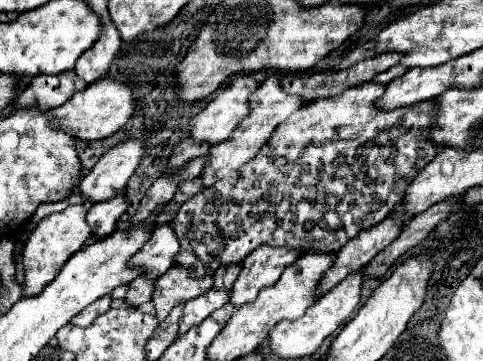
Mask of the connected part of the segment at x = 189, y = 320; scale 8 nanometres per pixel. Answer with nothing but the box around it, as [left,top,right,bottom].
[179,289,229,335]

